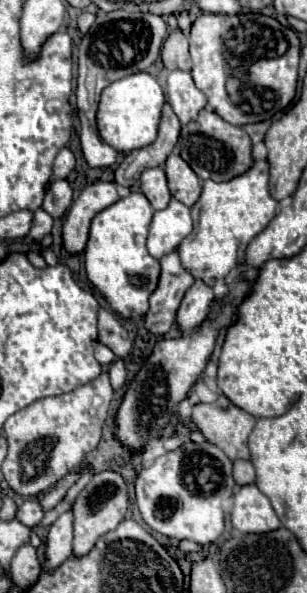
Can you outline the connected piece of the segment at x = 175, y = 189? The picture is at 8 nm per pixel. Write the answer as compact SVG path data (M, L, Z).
M177 152L167 156L165 174L167 174L171 196L191 208L201 194L201 180L197 178L197 174L189 168L185 160L181 160Z

